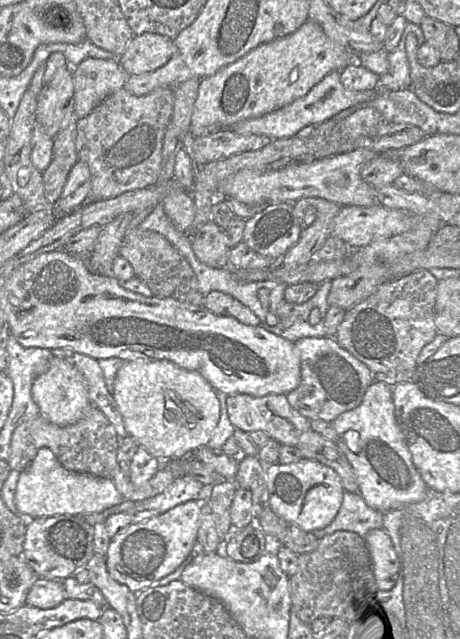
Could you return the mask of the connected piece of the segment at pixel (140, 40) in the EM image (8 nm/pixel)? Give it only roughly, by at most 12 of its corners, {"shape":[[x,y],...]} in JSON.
{"shape":[[135,35],[117,60],[128,76],[173,56],[173,39]]}

